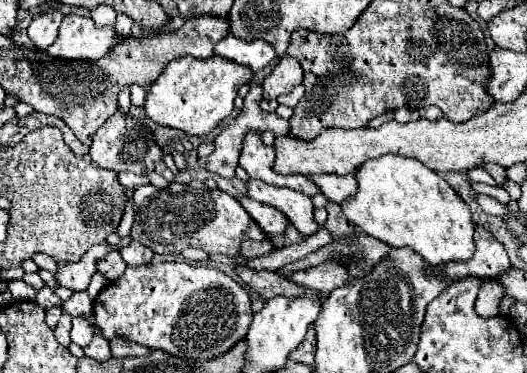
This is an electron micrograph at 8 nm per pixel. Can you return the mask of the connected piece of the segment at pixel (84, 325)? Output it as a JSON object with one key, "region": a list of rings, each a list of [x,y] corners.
{"region":[[[74,317],[72,319],[72,341],[78,343],[80,347],[86,347],[92,339],[92,327],[84,317]]]}

